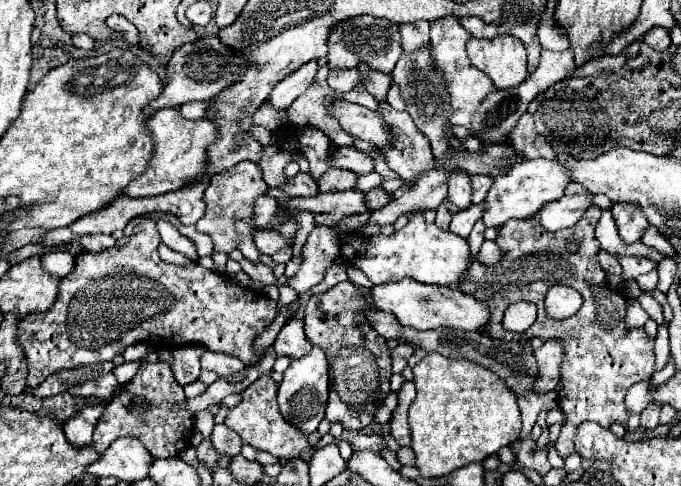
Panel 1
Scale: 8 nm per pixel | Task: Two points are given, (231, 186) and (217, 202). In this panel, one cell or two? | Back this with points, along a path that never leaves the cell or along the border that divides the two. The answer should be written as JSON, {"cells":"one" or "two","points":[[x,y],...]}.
{"cells":"one","points":[[219,203]]}

